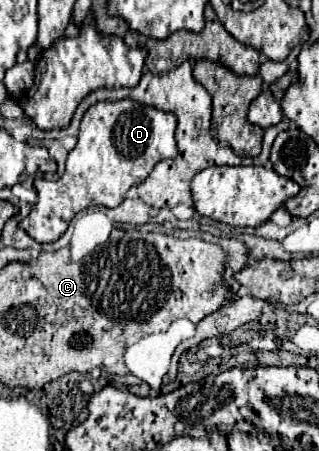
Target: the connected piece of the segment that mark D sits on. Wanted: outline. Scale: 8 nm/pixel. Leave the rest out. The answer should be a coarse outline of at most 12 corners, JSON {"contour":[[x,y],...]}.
{"contour":[[133,102],[81,118],[59,180],[19,226],[57,240],[177,156],[177,118]]}

